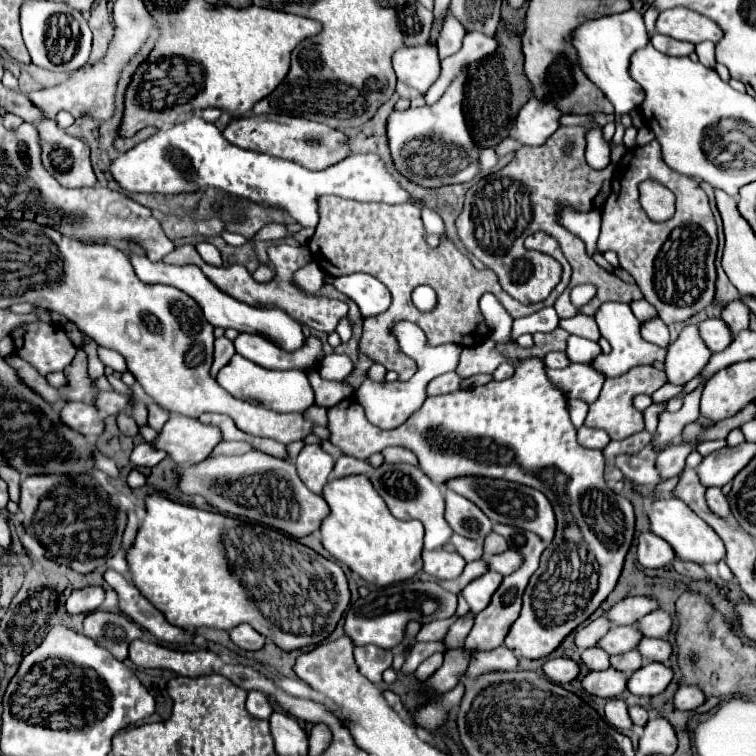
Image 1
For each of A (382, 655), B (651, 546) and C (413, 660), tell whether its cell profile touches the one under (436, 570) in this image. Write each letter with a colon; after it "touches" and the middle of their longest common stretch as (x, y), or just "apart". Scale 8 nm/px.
A: apart
B: apart
C: apart

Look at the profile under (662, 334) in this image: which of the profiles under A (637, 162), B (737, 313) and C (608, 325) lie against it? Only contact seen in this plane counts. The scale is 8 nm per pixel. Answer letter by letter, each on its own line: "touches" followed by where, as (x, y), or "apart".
A: touches (662, 320)
B: apart
C: touches (649, 341)

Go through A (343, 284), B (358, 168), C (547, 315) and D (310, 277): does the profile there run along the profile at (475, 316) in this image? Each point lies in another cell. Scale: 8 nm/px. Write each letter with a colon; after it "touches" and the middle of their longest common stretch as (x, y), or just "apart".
A: touches (376, 279)
B: touches (401, 203)
C: touches (533, 313)
D: touches (319, 266)

